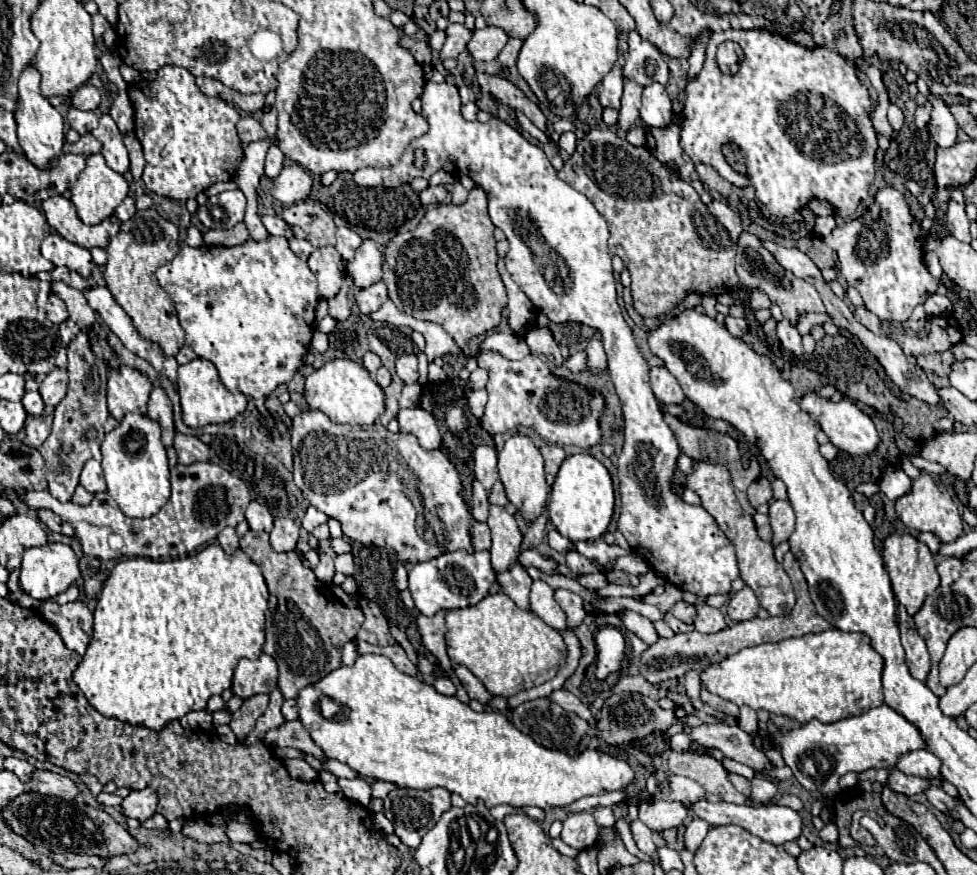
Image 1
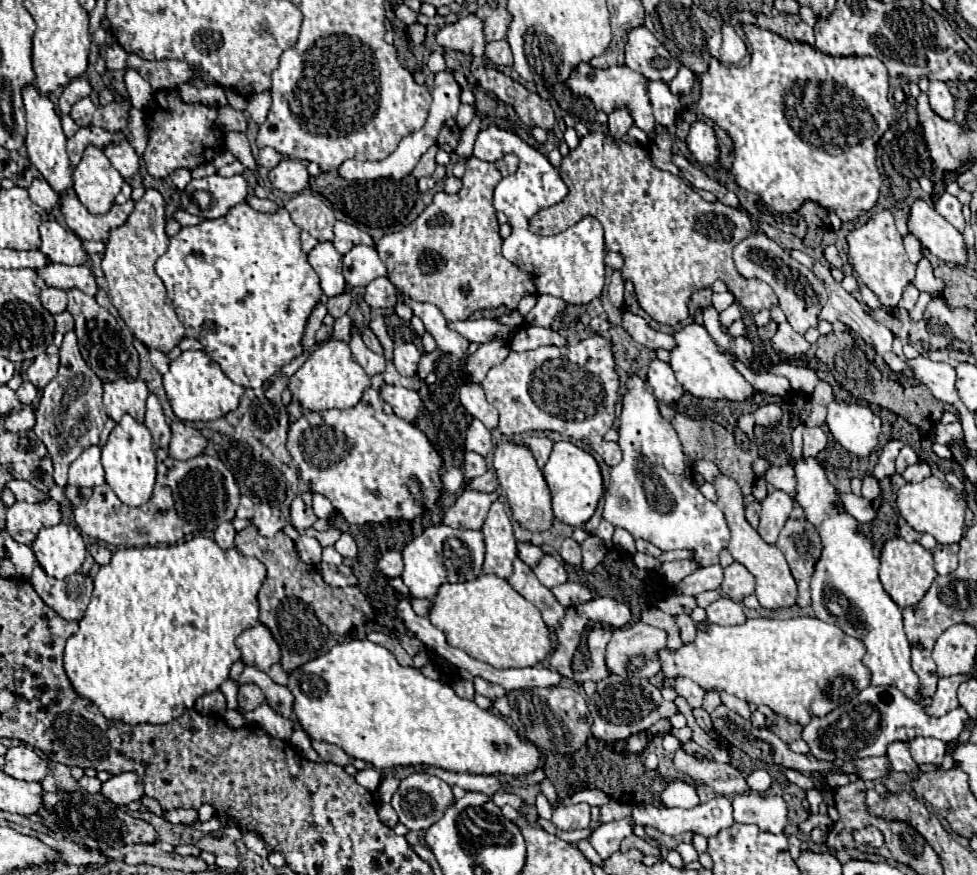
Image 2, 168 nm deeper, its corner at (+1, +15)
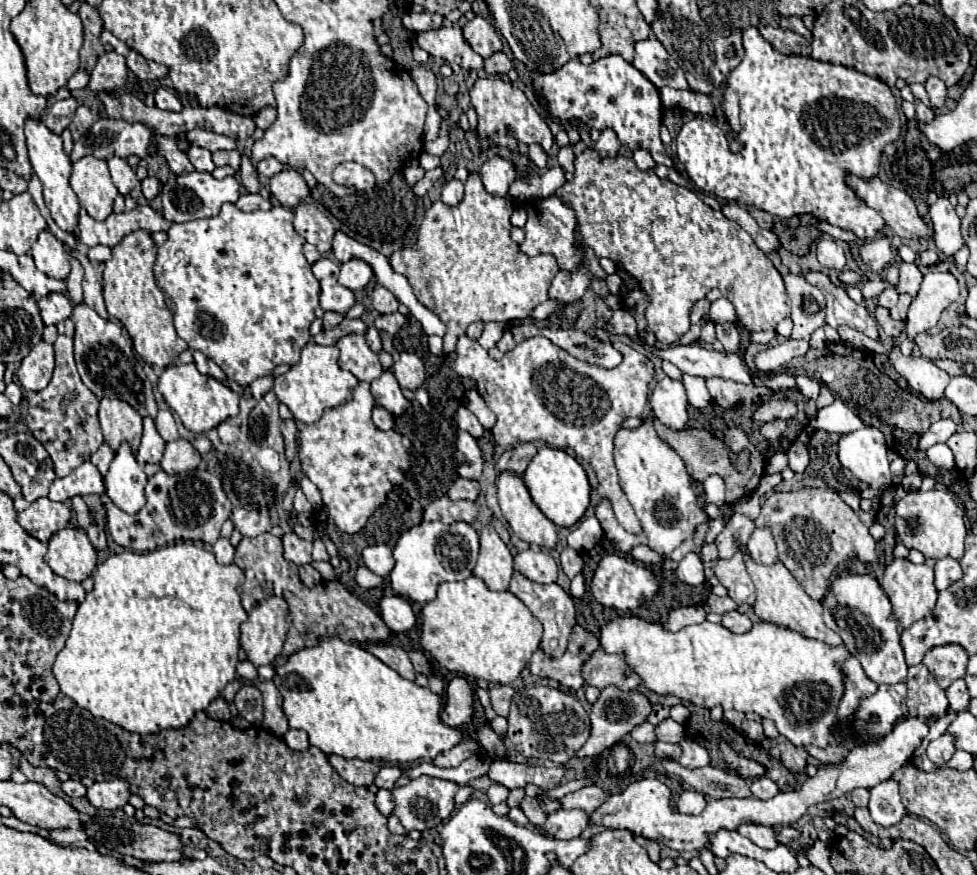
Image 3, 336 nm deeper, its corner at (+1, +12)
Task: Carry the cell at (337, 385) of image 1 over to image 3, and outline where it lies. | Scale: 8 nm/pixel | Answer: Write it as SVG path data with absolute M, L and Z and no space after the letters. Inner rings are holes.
M308 341L302 347L302 359L292 365L290 371L282 377L274 377L272 391L276 393L276 399L292 411L296 421L310 425L322 417L322 411L326 407L338 407L346 403L356 383L358 379L354 379L350 371L342 371L338 367L338 349L334 345L318 345L314 341Z

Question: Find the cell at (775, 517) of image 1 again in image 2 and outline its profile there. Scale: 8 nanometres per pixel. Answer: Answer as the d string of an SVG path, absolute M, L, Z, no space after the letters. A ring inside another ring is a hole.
M772 490L766 496L766 500L762 502L762 514L760 514L758 534L768 544L774 544L776 542L778 532L786 524L792 508L794 508L794 500L786 492L782 492L782 490Z

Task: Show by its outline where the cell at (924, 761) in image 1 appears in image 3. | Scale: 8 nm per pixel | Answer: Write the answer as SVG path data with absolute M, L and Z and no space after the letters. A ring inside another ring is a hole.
M944 733L944 735L940 735L938 739L930 741L928 747L926 747L926 755L928 755L928 759L930 759L932 763L936 763L936 765L944 765L944 763L948 763L948 761L952 759L954 751L956 751L956 747L954 747L954 735L952 735L952 733Z

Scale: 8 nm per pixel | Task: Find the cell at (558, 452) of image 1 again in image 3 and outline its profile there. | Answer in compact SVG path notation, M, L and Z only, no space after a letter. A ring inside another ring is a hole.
M520 443L520 445L514 445L510 449L506 449L502 453L502 457L496 461L496 471L498 473L504 473L504 471L510 471L510 473L516 473L516 475L522 475L522 471L526 471L530 459L536 455L536 445L534 443Z

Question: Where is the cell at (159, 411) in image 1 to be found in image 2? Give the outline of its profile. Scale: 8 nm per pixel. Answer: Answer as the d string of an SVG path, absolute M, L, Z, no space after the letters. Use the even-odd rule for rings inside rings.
M156 394L148 396L148 404L146 404L146 426L150 428L152 436L154 436L154 446L156 448L166 448L170 444L170 426L166 422L166 416L162 412L162 404L160 398Z

